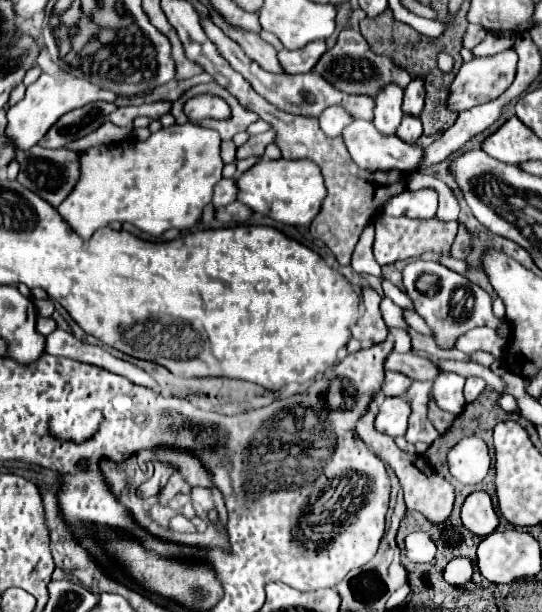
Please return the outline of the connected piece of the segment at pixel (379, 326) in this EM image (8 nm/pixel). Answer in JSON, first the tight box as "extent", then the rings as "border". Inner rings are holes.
{"extent":[350,286,388,348],"border":[[[360,286],[362,292],[362,306],[364,312],[360,316],[360,320],[350,328],[352,338],[362,342],[362,348],[369,348],[378,342],[384,342],[388,336],[388,326],[382,320],[380,314],[380,294],[376,290],[372,290],[370,286]]]}

